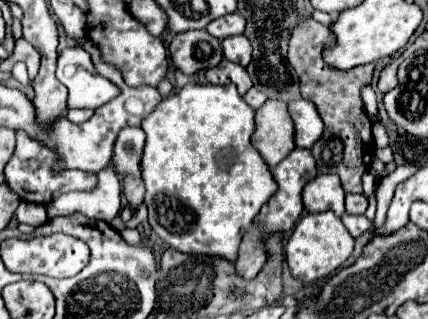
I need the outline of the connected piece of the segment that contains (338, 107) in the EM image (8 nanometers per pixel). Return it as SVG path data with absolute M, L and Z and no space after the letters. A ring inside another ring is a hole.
M313 18L301 20L289 38L289 64L299 76L299 90L301 96L311 100L317 106L317 112L325 124L323 136L313 144L311 152L317 162L319 172L337 174L341 178L345 192L363 192L361 176L365 174L367 166L373 158L373 132L371 132L371 118L363 110L361 90L371 84L371 76L375 70L375 64L365 64L361 68L351 68L349 72L337 72L329 68L323 58L321 50L325 46L333 44L333 36L327 26L315 22Z

